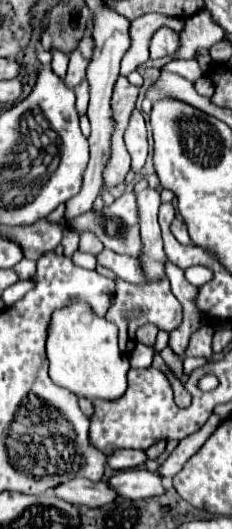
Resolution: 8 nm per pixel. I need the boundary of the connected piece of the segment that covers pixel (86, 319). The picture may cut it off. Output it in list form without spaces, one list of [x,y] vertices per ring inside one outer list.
[[[84,302],[70,304],[52,314],[46,354],[50,360],[50,378],[76,396],[114,400],[126,390],[126,372],[130,364],[118,348],[118,328],[106,318],[96,316]]]

